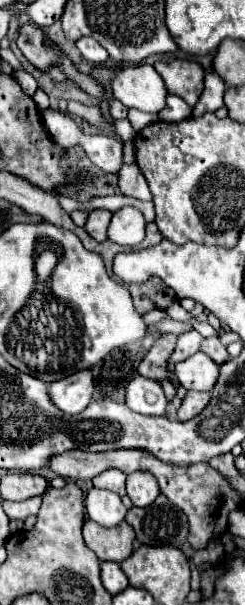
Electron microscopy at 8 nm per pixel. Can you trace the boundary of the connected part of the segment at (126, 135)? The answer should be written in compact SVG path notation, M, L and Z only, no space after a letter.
M127 118L123 120L114 120L113 125L117 128L116 134L120 135L119 137L121 137L124 143L133 140L137 134Z

